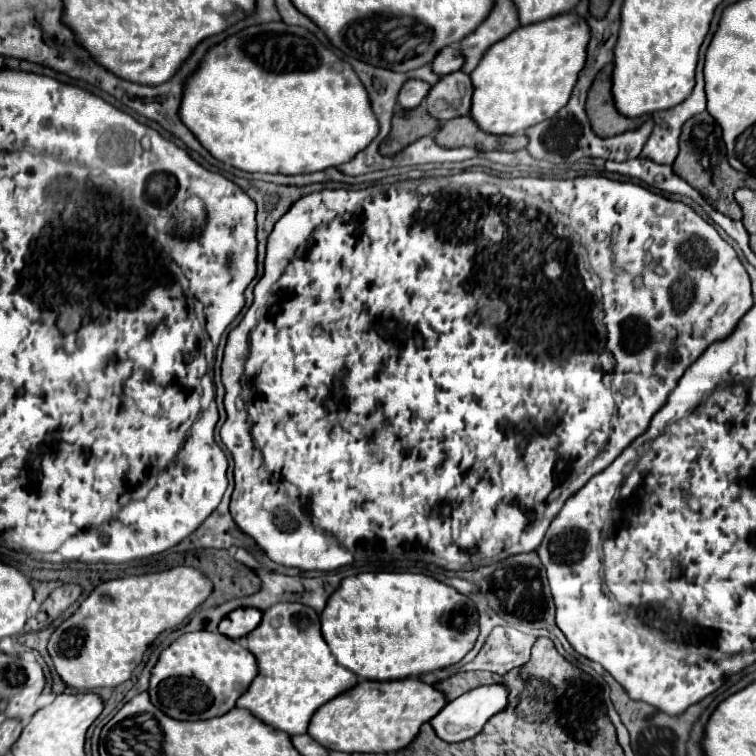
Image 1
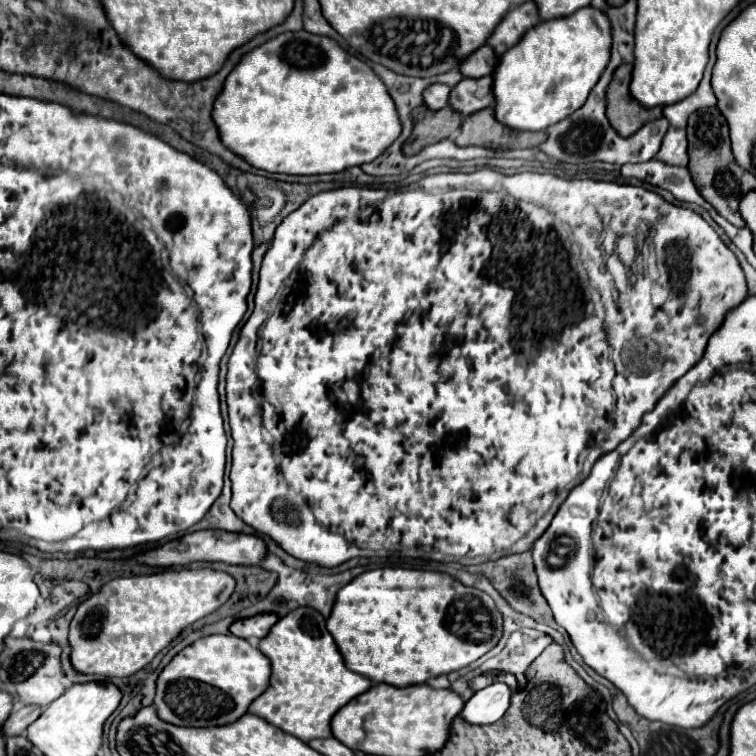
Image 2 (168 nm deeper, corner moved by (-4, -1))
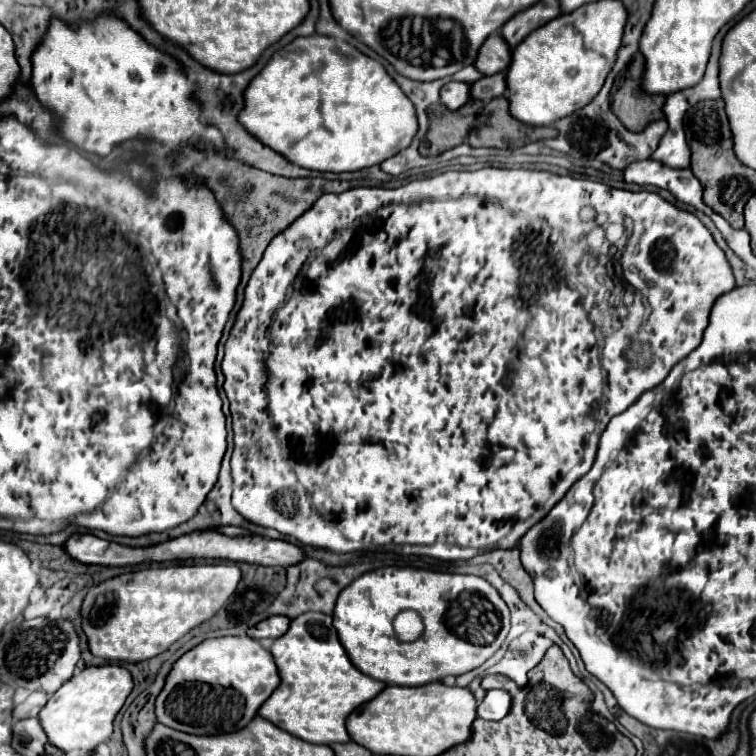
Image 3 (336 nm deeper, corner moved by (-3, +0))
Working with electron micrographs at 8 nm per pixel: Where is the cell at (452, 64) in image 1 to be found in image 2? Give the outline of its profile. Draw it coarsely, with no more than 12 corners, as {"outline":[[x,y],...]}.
{"outline":[[480,46],[462,64],[468,78],[492,74],[498,58],[490,46]]}

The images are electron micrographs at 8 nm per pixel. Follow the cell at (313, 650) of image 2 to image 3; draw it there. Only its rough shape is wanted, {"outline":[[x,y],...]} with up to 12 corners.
{"outline":[[295,617],[259,715],[303,741],[349,743],[385,683],[353,667],[331,617]]}

